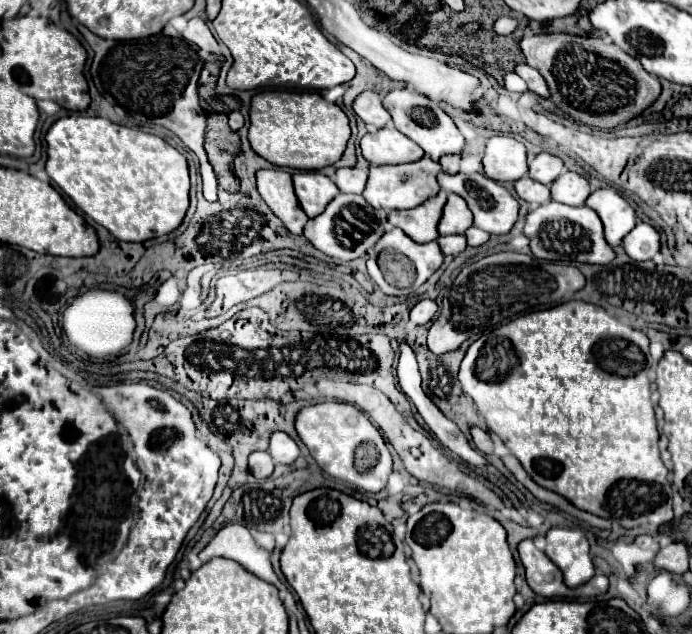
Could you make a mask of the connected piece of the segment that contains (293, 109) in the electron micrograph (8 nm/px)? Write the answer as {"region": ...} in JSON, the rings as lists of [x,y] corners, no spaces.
{"region":[[[265,90],[251,98],[251,148],[265,160],[281,168],[321,170],[335,164],[351,136],[349,118],[337,106],[327,102],[317,92]]]}

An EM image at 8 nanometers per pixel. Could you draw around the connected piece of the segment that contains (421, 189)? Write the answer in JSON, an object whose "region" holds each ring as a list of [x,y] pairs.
{"region":[[[423,156],[417,162],[409,164],[397,164],[397,166],[371,166],[371,174],[367,180],[367,188],[363,192],[363,198],[373,206],[373,208],[383,208],[387,212],[391,210],[407,210],[407,208],[417,208],[425,200],[437,196],[439,192],[439,182],[437,174],[441,172],[439,162],[429,160]]]}

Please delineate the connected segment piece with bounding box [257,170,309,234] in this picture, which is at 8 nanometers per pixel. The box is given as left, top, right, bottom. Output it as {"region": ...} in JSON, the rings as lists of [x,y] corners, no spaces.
{"region":[[[259,170],[257,188],[261,198],[273,210],[273,214],[285,224],[291,234],[303,234],[307,216],[299,206],[293,190],[293,180],[287,170]]]}

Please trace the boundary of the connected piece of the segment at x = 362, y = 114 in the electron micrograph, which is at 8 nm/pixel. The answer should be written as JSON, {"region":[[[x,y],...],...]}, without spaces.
{"region":[[[361,92],[353,102],[353,110],[365,124],[373,124],[375,128],[385,128],[391,124],[391,116],[375,92]]]}

